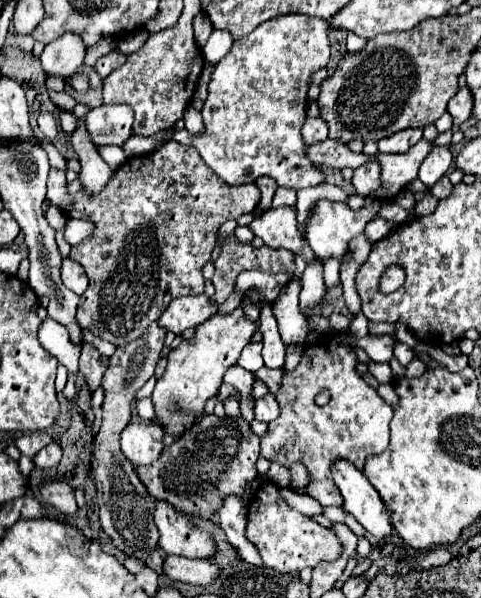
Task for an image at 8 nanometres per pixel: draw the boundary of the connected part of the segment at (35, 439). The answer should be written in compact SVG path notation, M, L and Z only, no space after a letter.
M28 433L28 435L22 435L22 437L18 437L18 439L16 439L16 447L20 449L20 453L22 453L22 455L26 455L26 457L34 459L34 455L36 455L42 447L46 447L48 443L52 443L52 441L54 441L54 439L52 439L50 435Z

